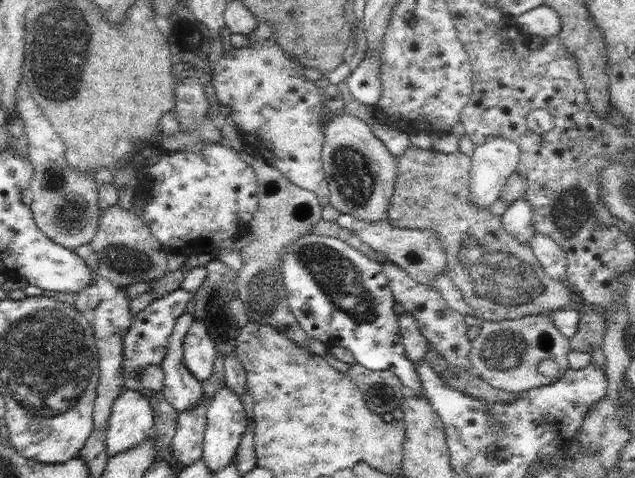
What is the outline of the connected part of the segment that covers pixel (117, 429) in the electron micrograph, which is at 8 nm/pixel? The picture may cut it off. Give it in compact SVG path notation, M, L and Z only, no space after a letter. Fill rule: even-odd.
M123 389L114 401L106 431L108 458L144 442L154 432L154 410L140 391Z

